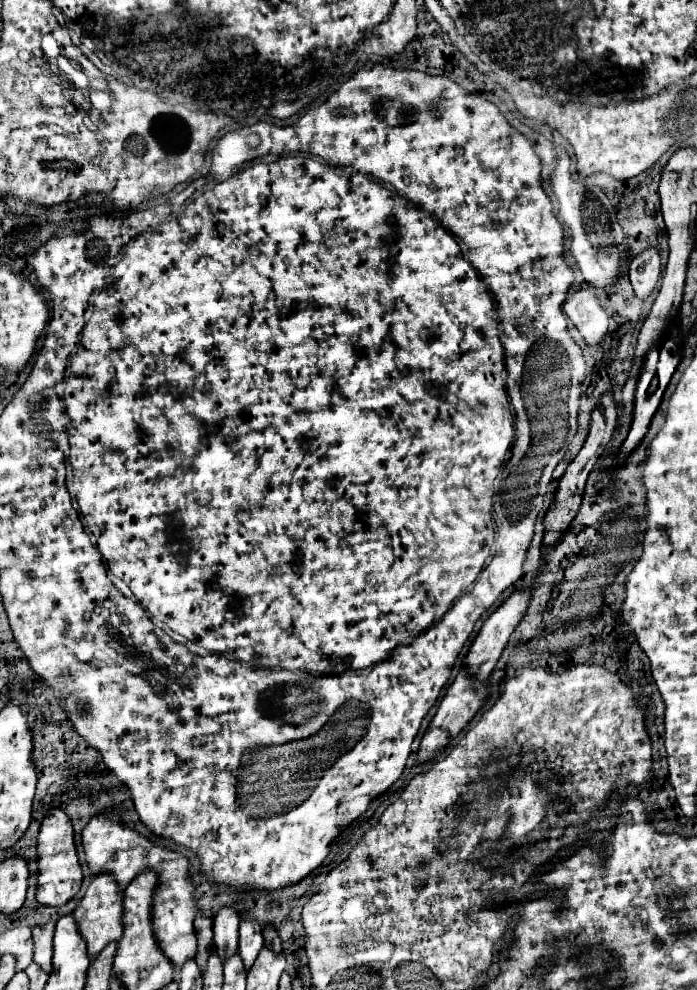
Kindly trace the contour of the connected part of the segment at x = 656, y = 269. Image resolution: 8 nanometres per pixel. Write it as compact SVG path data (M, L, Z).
M646 248L630 262L630 282L634 286L634 292L638 298L646 298L660 278L660 250L658 248Z

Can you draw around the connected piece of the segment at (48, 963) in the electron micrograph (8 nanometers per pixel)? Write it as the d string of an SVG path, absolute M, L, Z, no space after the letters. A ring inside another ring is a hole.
M54 924L32 928L34 962L40 964L46 972L52 972L52 936L54 936Z

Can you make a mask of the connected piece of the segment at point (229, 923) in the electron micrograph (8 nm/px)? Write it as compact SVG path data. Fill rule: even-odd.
M230 906L220 908L214 918L214 946L222 960L226 960L238 950L238 924L240 914Z

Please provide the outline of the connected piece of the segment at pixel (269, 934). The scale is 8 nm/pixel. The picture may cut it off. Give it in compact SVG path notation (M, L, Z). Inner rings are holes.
M266 924L262 932L264 932L264 944L274 952L282 952L282 944L280 944L280 936L278 936L276 928L272 924Z

